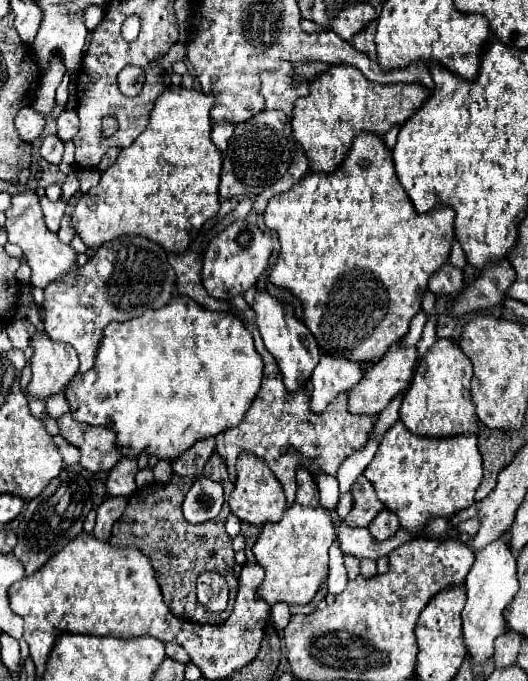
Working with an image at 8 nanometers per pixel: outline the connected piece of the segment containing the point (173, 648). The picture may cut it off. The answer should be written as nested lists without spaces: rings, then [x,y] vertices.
[[[165,643],[165,651],[167,651],[167,657],[179,661],[179,663],[189,663],[189,655],[185,653],[185,649],[177,643]]]

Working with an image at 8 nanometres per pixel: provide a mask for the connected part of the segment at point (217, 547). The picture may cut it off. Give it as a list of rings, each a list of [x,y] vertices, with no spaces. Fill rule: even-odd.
[[[213,453],[205,465],[203,471],[205,477],[217,481],[223,485],[225,489],[225,505],[221,509],[221,513],[205,523],[199,525],[191,525],[185,521],[183,513],[181,513],[181,503],[189,491],[189,477],[179,477],[173,475],[169,485],[149,485],[143,487],[139,491],[135,491],[129,499],[127,499],[127,507],[125,513],[121,515],[121,519],[117,521],[117,525],[113,525],[113,535],[109,539],[111,545],[115,547],[137,547],[143,555],[149,557],[155,577],[159,581],[163,599],[169,607],[169,611],[183,619],[183,621],[193,621],[193,623],[209,623],[209,625],[221,625],[227,621],[231,609],[233,609],[237,590],[238,579],[233,574],[235,565],[235,551],[231,549],[231,537],[225,531],[225,521],[229,517],[229,505],[227,499],[233,491],[233,483],[229,479],[225,461]],[[203,571],[217,571],[221,573],[229,587],[231,587],[231,597],[228,600],[227,611],[221,615],[209,613],[195,597],[195,581],[199,577],[199,573]]]

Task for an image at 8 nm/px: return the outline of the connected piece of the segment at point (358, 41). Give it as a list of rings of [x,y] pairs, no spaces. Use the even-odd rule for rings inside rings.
[[[375,21],[369,23],[361,33],[357,33],[357,35],[353,37],[351,45],[353,45],[355,49],[359,49],[361,53],[365,53],[371,61],[377,61],[377,55],[375,55],[375,41],[373,41],[373,37],[375,37]]]

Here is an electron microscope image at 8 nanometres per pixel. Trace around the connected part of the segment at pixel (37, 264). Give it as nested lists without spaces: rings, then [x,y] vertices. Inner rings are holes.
[[[33,191],[17,193],[11,199],[11,207],[5,211],[7,223],[5,231],[9,237],[9,243],[15,243],[23,249],[23,255],[31,267],[31,285],[45,289],[49,283],[63,279],[65,275],[71,275],[77,271],[77,253],[71,245],[65,245],[59,241],[55,233],[51,233],[43,219],[43,209],[39,205],[39,197]]]

